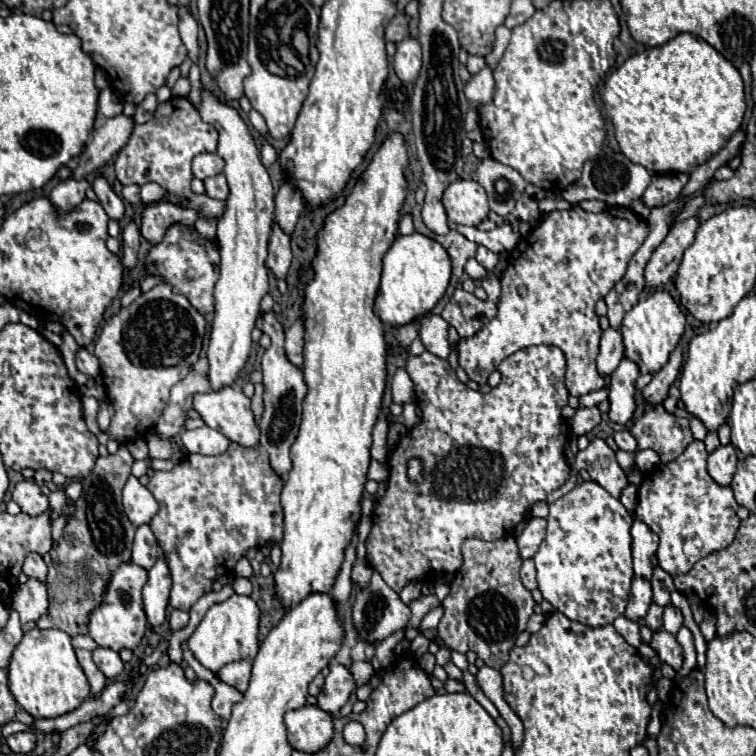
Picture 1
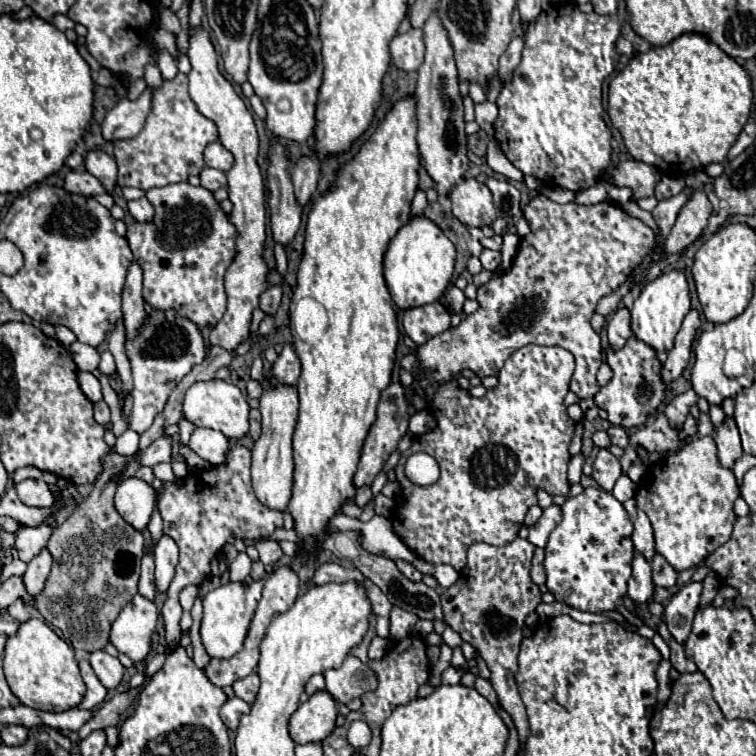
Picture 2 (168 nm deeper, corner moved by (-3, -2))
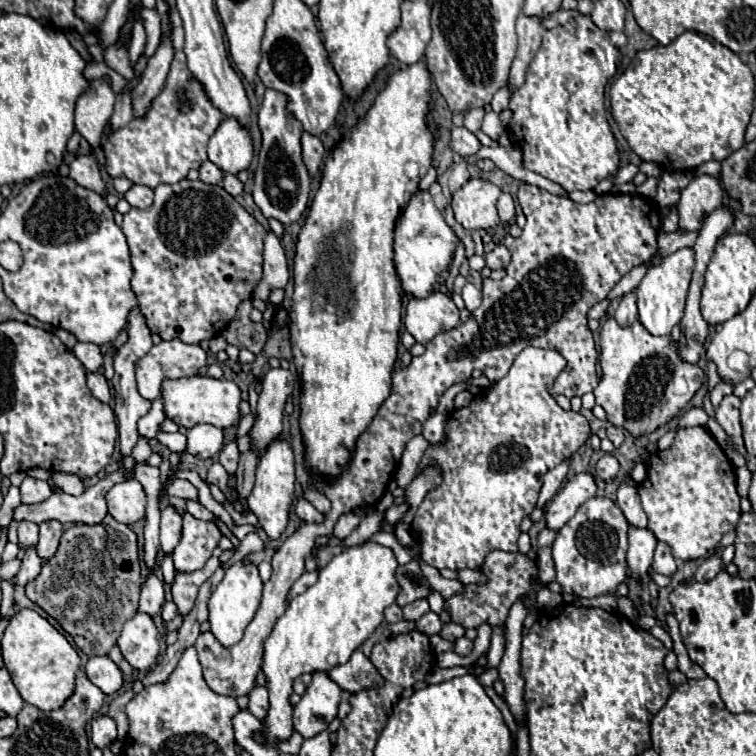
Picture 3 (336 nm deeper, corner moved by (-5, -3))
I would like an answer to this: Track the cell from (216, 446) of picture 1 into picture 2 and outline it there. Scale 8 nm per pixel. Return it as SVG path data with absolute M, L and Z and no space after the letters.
M196 428L190 438L190 448L210 464L224 462L224 454L228 452L228 438L222 432L210 428Z

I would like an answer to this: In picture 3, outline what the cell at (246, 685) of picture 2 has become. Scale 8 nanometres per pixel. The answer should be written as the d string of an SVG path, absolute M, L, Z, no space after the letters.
M254 687L252 691L250 691L250 705L248 705L248 711L256 717L256 719L260 719L260 721L264 721L266 719L266 713L268 713L268 709L270 709L270 701L268 701L268 689L266 687Z

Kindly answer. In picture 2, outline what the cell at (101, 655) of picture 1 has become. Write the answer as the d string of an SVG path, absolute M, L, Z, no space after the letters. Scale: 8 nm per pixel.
M98 650L98 652L92 652L90 654L90 664L98 676L98 680L108 688L116 688L122 680L122 674L124 674L124 666L120 664L118 658L106 654L104 650Z

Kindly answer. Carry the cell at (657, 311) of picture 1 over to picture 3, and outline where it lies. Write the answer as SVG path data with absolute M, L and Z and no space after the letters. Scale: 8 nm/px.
M682 247L666 257L660 259L658 265L652 265L640 285L636 287L638 293L638 313L642 325L652 335L668 335L676 323L680 323L684 313L684 301L688 295L688 285L694 269L694 249Z

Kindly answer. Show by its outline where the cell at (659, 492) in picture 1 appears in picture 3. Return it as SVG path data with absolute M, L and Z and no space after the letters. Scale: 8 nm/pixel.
M682 427L676 431L674 443L668 449L658 449L646 461L648 475L638 485L642 509L648 515L648 529L656 539L672 547L676 559L704 559L720 543L722 535L736 529L740 519L740 497L736 493L736 475L730 459L704 427Z

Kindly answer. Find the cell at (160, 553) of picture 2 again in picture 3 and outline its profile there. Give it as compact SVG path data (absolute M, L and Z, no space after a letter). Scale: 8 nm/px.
M166 505L162 509L162 523L160 523L160 549L164 553L172 553L174 545L178 545L182 533L182 515L174 505Z

